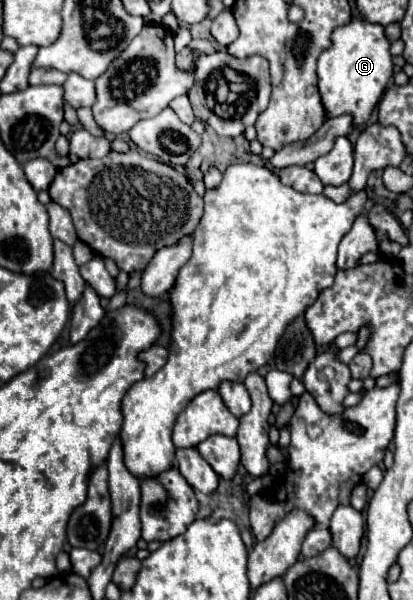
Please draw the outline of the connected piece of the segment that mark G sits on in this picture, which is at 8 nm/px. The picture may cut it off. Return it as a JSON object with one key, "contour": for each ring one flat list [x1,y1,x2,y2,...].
{"contour":[[352,18,348,24,336,28,332,32,332,46,318,58,318,88,328,116,352,114,356,126,366,124,394,74,392,68,390,40,384,34,384,26,364,18]]}

